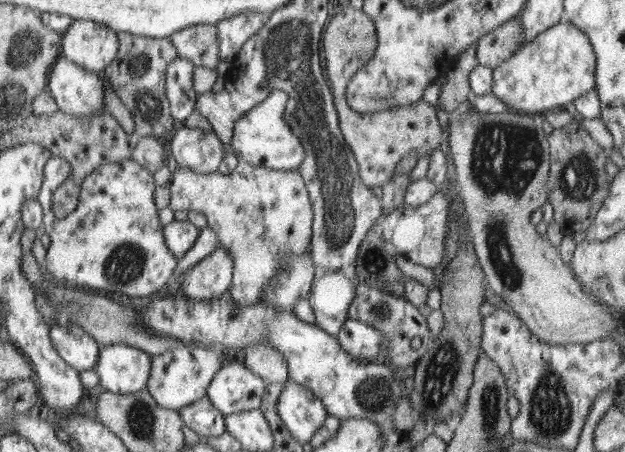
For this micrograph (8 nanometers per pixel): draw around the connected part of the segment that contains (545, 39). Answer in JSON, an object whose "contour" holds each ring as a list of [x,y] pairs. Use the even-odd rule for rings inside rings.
{"contour":[[[565,18],[533,40],[525,43],[515,54],[493,69],[491,92],[512,112],[548,113],[572,103],[578,95],[595,88],[596,54],[583,31]]]}

